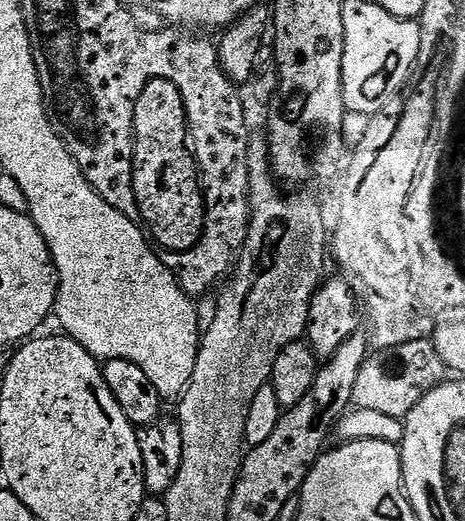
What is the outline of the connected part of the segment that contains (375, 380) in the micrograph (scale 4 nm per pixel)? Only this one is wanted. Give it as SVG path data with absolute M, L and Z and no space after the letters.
M418 339L405 345L376 350L368 354L361 373L357 373L357 385L353 387L352 406L376 410L386 416L404 419L425 393L448 378L449 372L441 361L431 339Z

